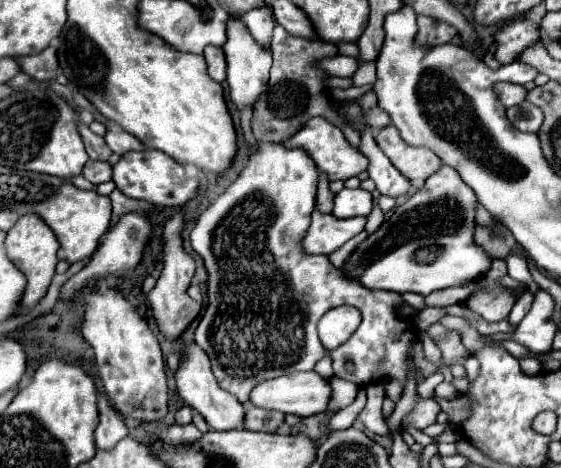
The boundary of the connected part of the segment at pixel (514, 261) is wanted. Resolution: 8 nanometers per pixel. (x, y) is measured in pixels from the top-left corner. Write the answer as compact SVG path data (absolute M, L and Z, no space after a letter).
M508 256L506 258L506 264L508 264L508 276L510 278L526 284L532 294L536 294L540 290L540 286L532 280L532 274L528 270L528 264L526 264L526 260L522 256Z

